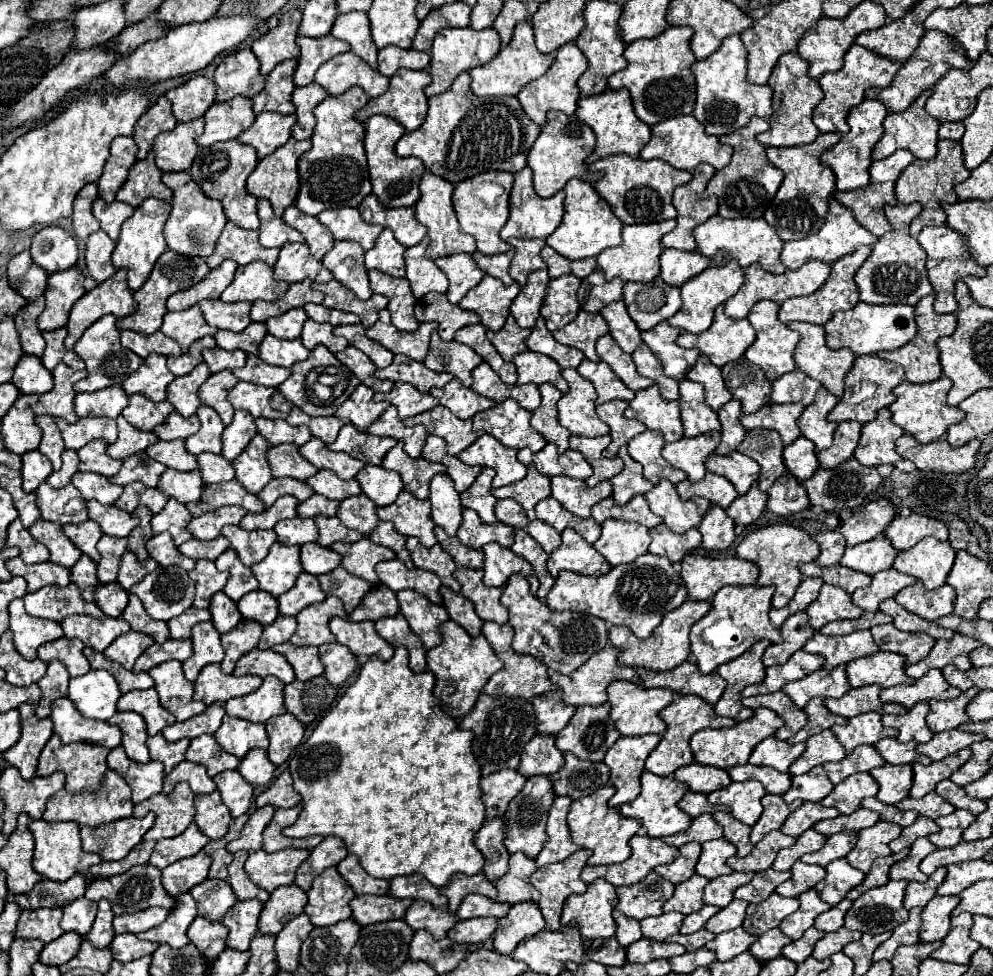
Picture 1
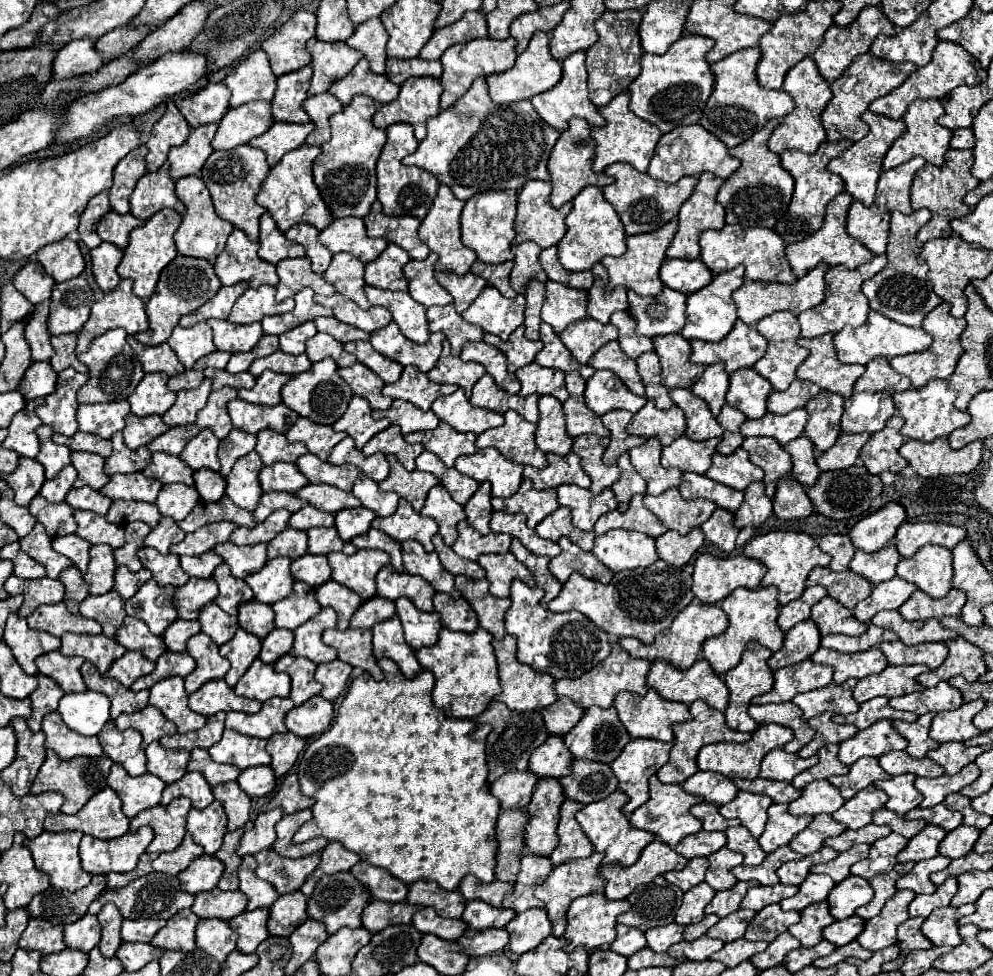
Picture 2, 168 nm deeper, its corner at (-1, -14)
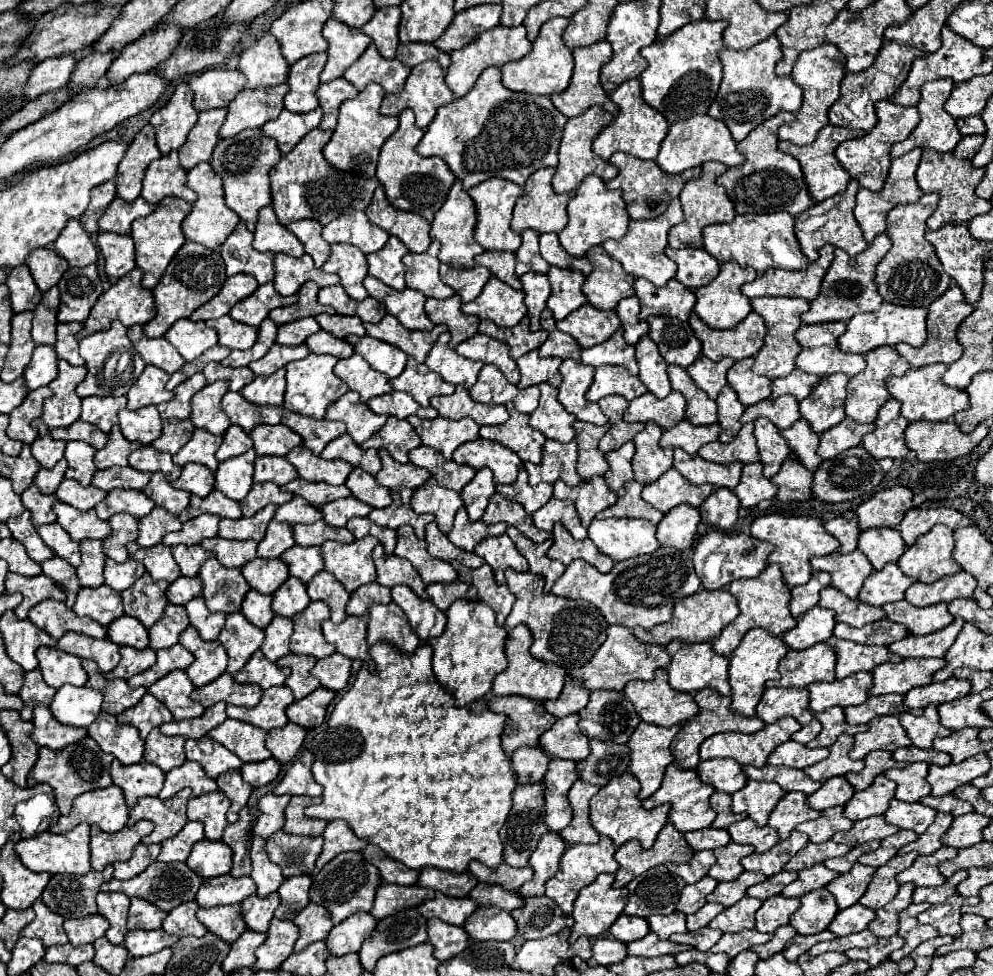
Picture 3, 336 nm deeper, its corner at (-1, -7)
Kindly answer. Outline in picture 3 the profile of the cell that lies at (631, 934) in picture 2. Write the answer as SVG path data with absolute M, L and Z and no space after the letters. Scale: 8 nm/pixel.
M620 915L612 927L610 927L610 933L614 935L614 939L618 941L624 941L624 943L630 943L630 941L636 941L636 939L642 939L650 933L648 929L648 921L642 919L642 917L630 917L630 915Z

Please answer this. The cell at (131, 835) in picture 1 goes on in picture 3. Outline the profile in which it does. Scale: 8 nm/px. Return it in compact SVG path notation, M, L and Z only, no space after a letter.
M138 821L134 827L124 827L118 833L104 833L96 825L92 827L92 869L94 871L104 871L104 867L116 863L116 861L126 861L130 859L134 847L140 843L142 837L150 835L152 831L150 821Z

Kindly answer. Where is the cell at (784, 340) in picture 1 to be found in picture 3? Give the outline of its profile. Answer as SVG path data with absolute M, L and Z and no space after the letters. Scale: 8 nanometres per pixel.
M756 297L752 299L752 309L764 317L766 323L766 337L762 343L762 349L756 355L756 363L752 365L752 371L756 375L764 375L768 379L790 375L796 367L796 355L800 353L800 345L794 339L796 329L802 325L800 315L810 309L810 301L800 297Z

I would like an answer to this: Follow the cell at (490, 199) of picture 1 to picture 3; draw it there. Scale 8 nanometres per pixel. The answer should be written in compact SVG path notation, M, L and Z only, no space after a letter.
M496 177L496 179L488 179L488 181L482 181L482 183L474 185L474 187L470 187L468 193L470 193L470 197L474 199L474 203L478 207L476 241L484 249L515 252L522 243L522 237L510 229L510 221L512 221L512 209L516 205L516 199L522 195L522 187L508 181L508 179Z

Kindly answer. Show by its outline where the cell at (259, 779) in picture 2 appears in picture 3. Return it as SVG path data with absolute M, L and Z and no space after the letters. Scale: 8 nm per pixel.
M270 757L270 759L260 761L260 763L244 763L240 773L242 773L244 781L250 783L252 787L262 787L278 777L280 767L282 765L274 757Z

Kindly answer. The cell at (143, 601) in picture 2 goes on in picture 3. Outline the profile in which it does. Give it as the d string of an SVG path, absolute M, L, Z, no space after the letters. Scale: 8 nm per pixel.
M144 573L136 583L120 593L126 615L136 617L146 629L152 627L168 605L166 587L168 581L154 581L148 573Z

